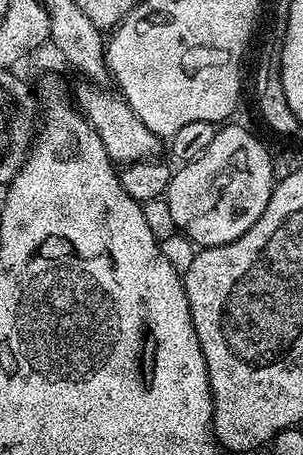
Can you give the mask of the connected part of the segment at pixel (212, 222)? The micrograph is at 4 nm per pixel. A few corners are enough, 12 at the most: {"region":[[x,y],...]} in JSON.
{"region":[[246,127],[171,174],[170,219],[199,248],[236,241],[274,191]]}

